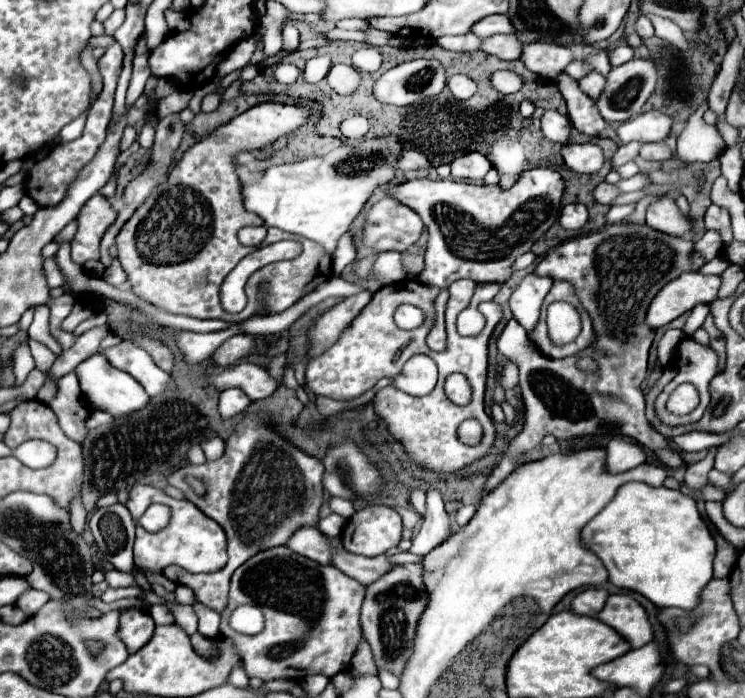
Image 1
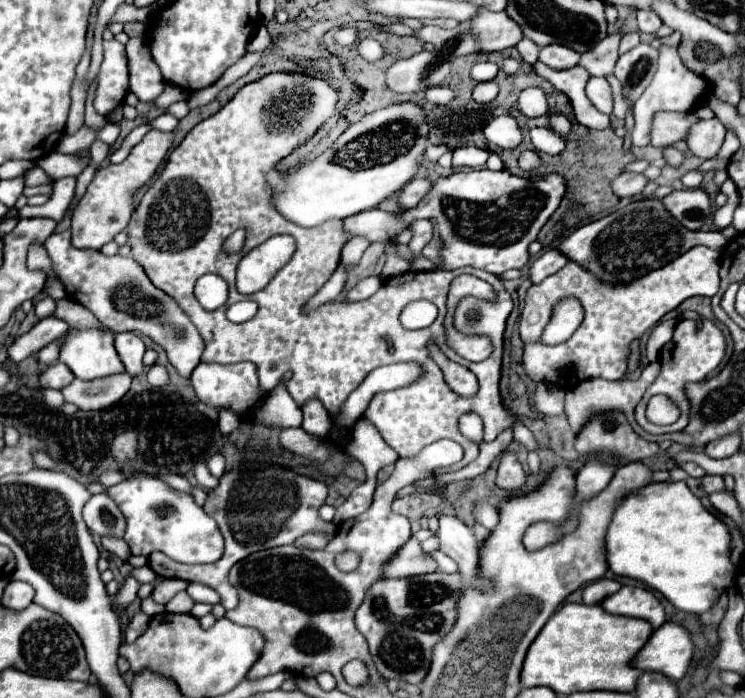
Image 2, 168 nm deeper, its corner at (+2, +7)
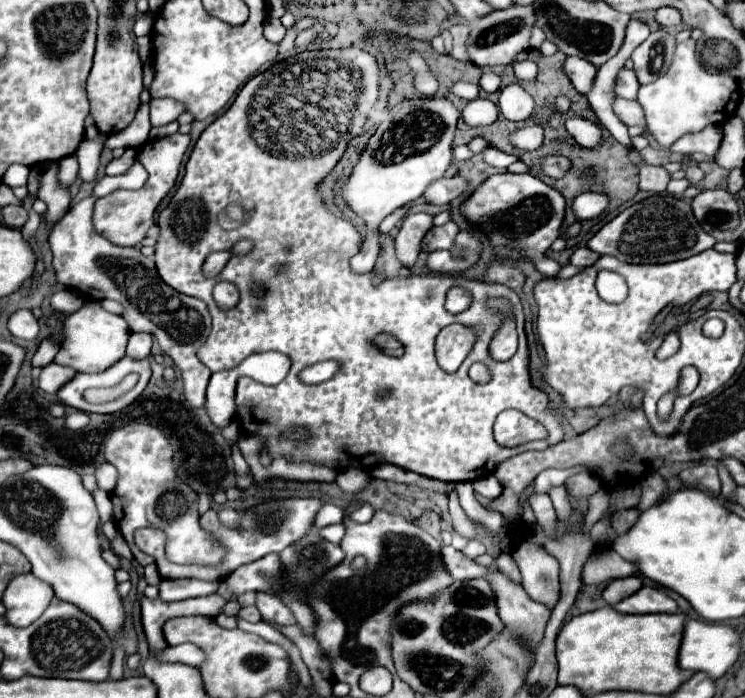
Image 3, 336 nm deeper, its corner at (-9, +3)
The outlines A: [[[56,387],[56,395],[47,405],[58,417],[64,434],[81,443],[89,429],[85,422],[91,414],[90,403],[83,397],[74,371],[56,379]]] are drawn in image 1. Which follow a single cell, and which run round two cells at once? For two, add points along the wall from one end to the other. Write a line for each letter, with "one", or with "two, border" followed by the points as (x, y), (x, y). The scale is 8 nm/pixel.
A: one

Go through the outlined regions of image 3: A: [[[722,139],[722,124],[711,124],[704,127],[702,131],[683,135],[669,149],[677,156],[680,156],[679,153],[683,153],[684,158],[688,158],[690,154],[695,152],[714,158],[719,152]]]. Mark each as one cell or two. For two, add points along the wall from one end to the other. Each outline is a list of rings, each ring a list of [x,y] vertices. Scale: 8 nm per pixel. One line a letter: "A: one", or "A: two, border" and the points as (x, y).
A: one

